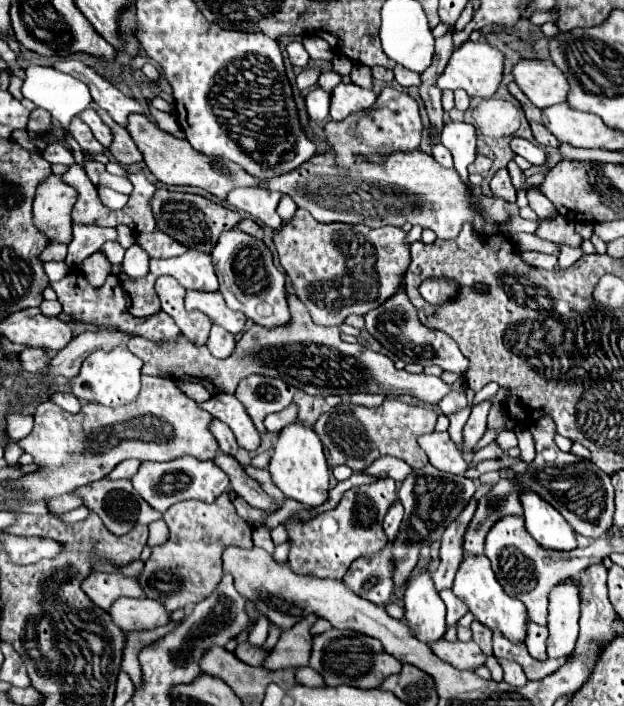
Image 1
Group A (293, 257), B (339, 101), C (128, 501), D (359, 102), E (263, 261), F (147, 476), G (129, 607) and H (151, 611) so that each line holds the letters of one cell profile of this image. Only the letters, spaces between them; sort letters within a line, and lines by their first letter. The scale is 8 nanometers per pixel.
A
B D
C
E
F
G H

